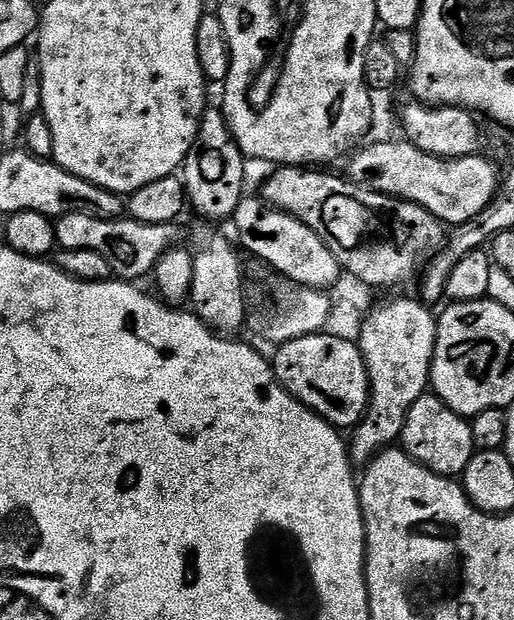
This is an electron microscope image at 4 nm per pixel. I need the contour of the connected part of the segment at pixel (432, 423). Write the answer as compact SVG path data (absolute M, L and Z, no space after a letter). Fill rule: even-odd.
M426 394L410 406L410 414L406 414L404 429L399 438L403 451L407 452L423 468L429 468L438 476L459 477L476 452L472 425L465 417L445 406L444 401L435 394Z

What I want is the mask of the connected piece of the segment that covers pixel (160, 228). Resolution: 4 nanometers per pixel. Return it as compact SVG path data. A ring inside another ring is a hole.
M72 212L55 221L56 242L65 252L90 250L102 254L110 262L113 277L124 282L140 282L144 275L155 269L156 263L167 254L169 248L179 245L180 232L176 224L139 224L131 218L99 220L81 212Z

